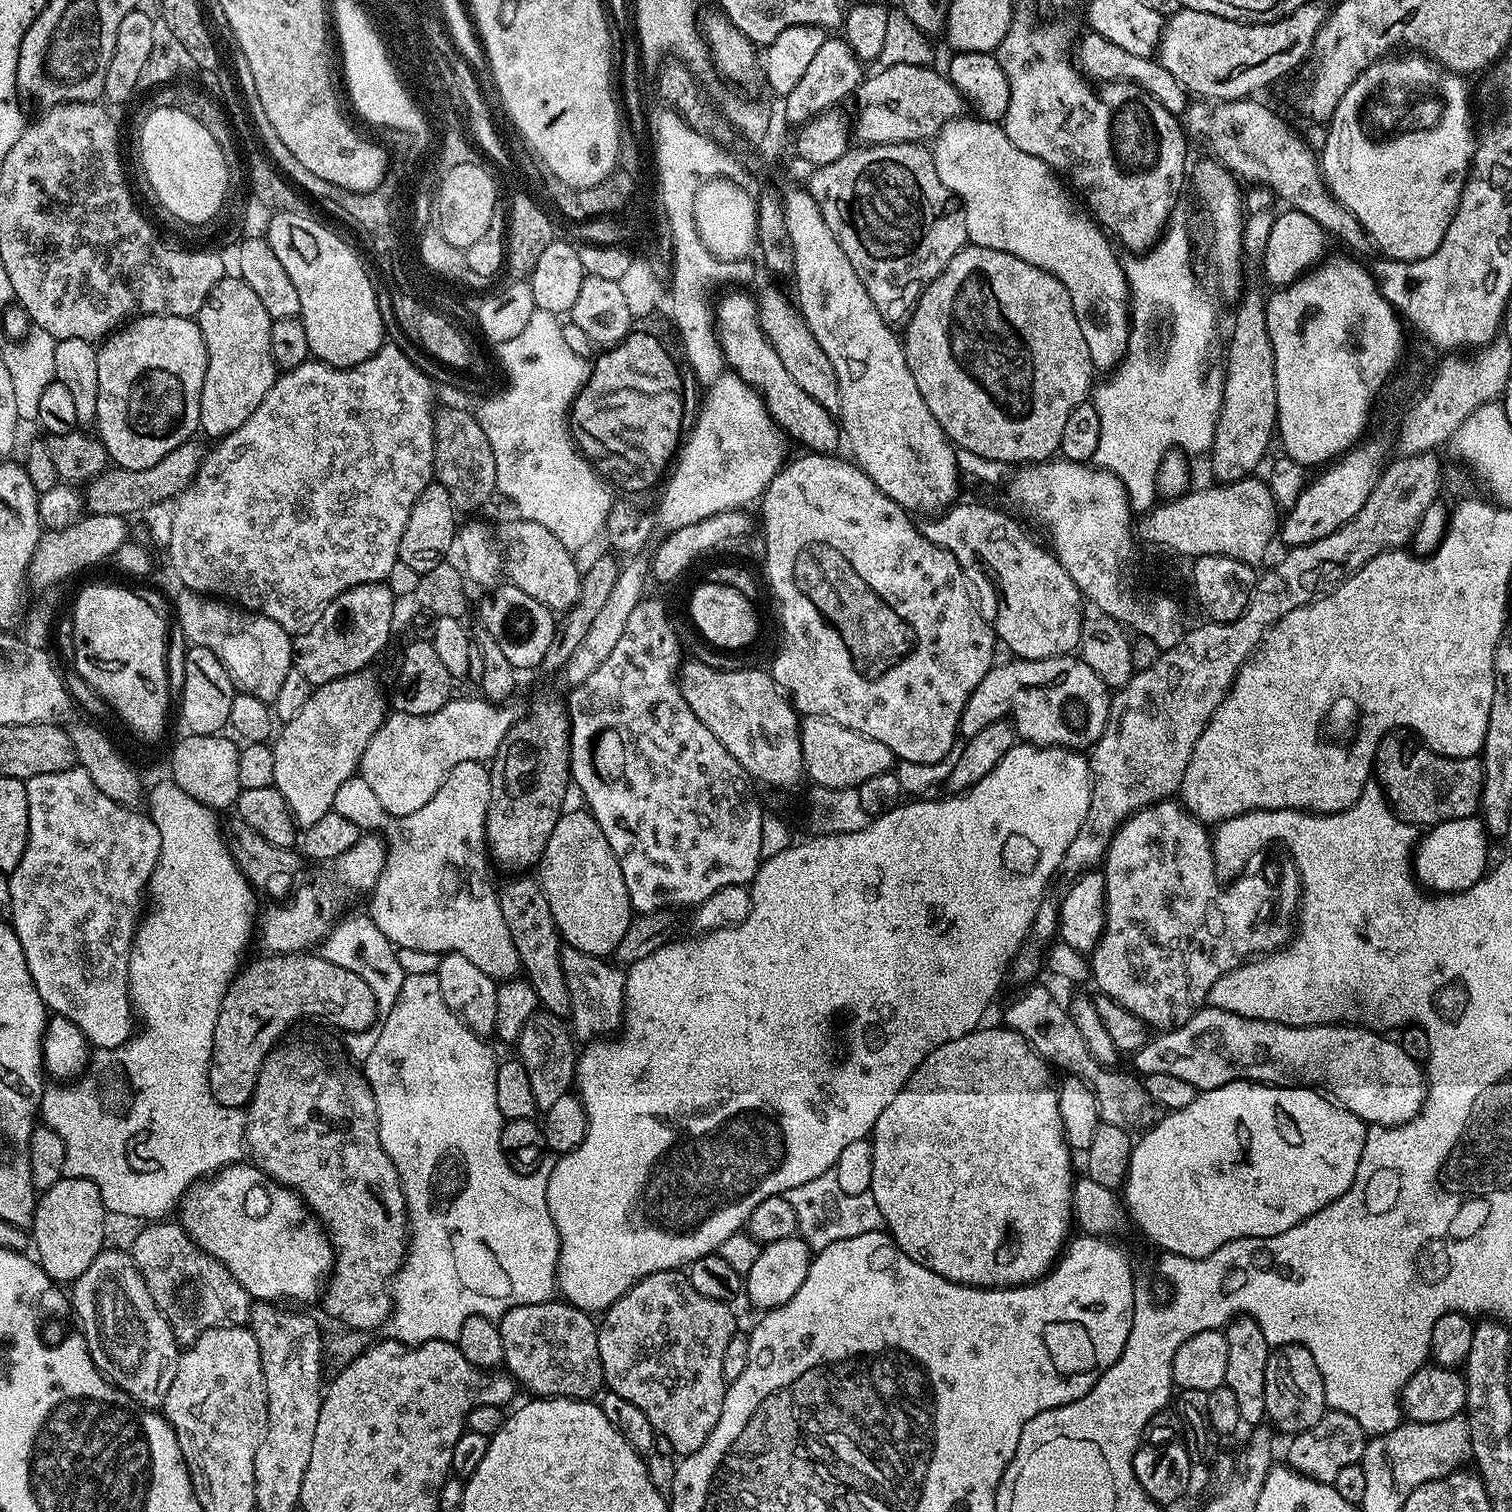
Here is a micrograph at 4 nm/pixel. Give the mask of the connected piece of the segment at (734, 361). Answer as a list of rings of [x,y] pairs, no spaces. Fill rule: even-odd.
[[[732,292],[724,296],[714,308],[714,331],[720,341],[722,360],[736,375],[746,381],[759,392],[772,415],[772,421],[785,437],[797,440],[801,449],[812,454],[832,454],[842,444],[842,429],[837,417],[827,412],[782,366],[782,358],[778,358],[778,350],[764,336],[760,319],[756,316],[756,301],[744,292]]]

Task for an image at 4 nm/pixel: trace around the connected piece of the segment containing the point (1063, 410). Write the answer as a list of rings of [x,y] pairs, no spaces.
[[[971,242],[965,244],[962,250],[958,250],[958,254],[954,254],[954,258],[950,258],[950,262],[946,262],[942,272],[924,288],[924,293],[912,309],[904,330],[902,343],[908,369],[910,374],[914,374],[918,394],[922,394],[926,406],[930,406],[930,414],[934,414],[938,426],[942,426],[942,430],[956,448],[970,450],[970,454],[982,454],[982,458],[996,460],[1001,466],[1022,466],[1027,462],[1044,462],[1055,457],[1060,451],[1062,429],[1066,426],[1066,418],[1070,418],[1070,410],[1074,410],[1076,404],[1085,403],[1094,388],[1090,350],[1086,346],[1086,338],[1082,338],[1082,329],[1078,326],[1070,294],[1066,294],[1066,286],[1062,286],[1062,282],[1058,282],[1054,274],[1038,266],[1030,266],[1030,262],[1022,262],[1022,258],[1009,252],[990,250],[986,246],[978,246]]]

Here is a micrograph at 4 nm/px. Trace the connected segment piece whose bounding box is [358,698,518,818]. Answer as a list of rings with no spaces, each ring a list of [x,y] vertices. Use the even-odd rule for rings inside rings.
[[[453,698],[442,710],[425,716],[393,711],[376,731],[362,754],[358,775],[374,790],[389,817],[409,816],[422,810],[438,794],[438,786],[446,782],[454,766],[471,760],[491,761],[504,744],[518,712],[504,702],[475,699]]]

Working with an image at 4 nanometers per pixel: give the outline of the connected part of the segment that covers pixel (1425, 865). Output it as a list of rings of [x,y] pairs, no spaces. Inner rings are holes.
[[[1479,815],[1433,824],[1425,832],[1428,833],[1419,837],[1410,861],[1415,879],[1425,889],[1436,894],[1464,892],[1470,886],[1478,884],[1486,875],[1490,837]]]

